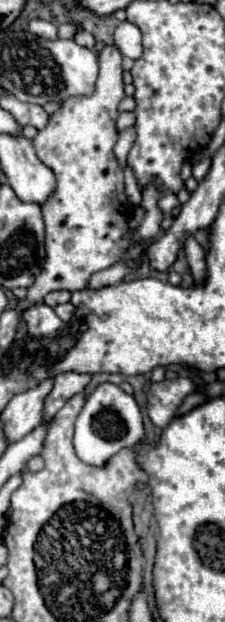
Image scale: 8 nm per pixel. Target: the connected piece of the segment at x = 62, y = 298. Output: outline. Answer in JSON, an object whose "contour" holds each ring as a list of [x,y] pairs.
{"contour":[[[60,290],[60,292],[50,292],[46,298],[44,298],[44,304],[50,306],[50,308],[56,308],[58,304],[64,304],[70,300],[70,292],[66,290]]]}

